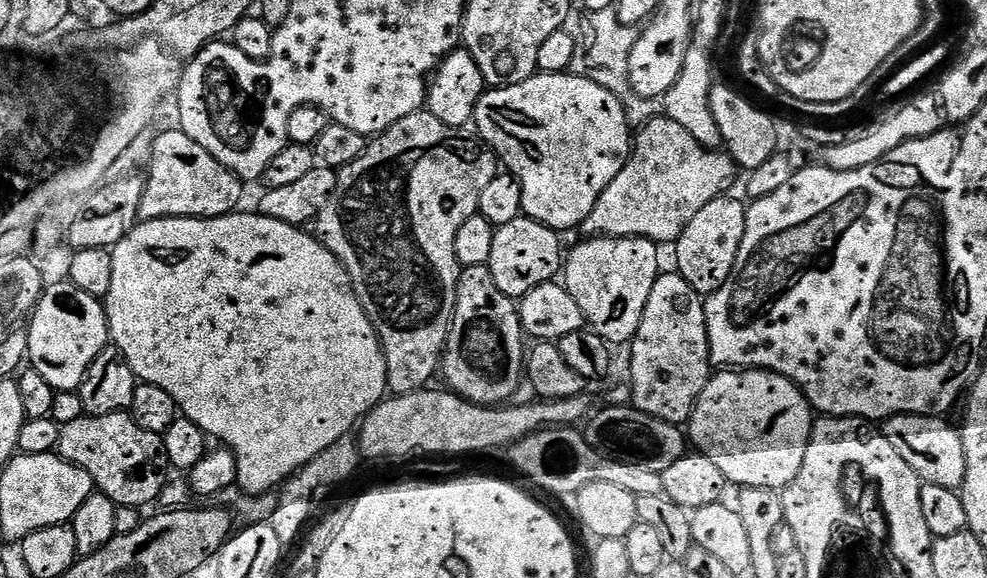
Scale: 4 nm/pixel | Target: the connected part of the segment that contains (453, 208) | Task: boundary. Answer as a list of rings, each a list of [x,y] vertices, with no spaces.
[[[421,110],[402,118],[402,122],[394,122],[394,126],[381,132],[365,147],[364,155],[339,169],[336,174],[334,194],[330,194],[326,206],[322,206],[322,210],[316,215],[314,221],[316,239],[326,246],[326,250],[333,252],[340,265],[346,270],[352,283],[352,293],[358,298],[366,318],[370,318],[370,322],[374,326],[376,337],[380,339],[380,347],[384,350],[388,367],[388,392],[392,396],[405,396],[411,392],[421,391],[425,386],[431,385],[428,383],[431,382],[432,375],[435,372],[437,375],[438,369],[441,367],[444,343],[448,340],[449,322],[452,321],[453,306],[456,304],[456,286],[462,271],[454,254],[454,238],[458,234],[459,228],[462,227],[462,222],[466,222],[466,218],[477,215],[478,198],[488,183],[494,182],[497,174],[496,153],[481,140],[473,127],[446,126],[446,122],[438,122],[438,118],[434,118],[434,114]]]

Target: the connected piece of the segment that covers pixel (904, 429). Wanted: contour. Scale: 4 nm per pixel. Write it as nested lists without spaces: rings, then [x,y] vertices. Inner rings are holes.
[[[897,414],[883,421],[882,431],[890,446],[898,450],[902,462],[906,462],[906,466],[918,474],[921,482],[959,489],[966,478],[966,454],[960,432],[952,429],[946,421],[938,416]]]

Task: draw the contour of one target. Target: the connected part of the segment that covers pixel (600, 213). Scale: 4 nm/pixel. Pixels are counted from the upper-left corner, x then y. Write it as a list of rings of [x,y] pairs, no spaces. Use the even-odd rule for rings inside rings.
[[[658,114],[635,137],[632,146],[632,155],[629,156],[626,166],[602,190],[594,210],[584,219],[582,228],[589,237],[593,236],[637,236],[656,241],[657,245],[671,245],[682,234],[682,230],[710,202],[729,191],[728,183],[732,180],[734,161],[731,156],[720,150],[705,148],[687,133],[682,126],[672,121],[665,114]]]

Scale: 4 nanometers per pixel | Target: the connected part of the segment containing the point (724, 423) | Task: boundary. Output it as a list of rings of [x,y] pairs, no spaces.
[[[750,368],[747,370],[720,370],[708,377],[702,394],[697,398],[695,406],[692,407],[692,414],[686,424],[686,432],[694,443],[695,451],[702,453],[718,470],[722,470],[725,481],[729,485],[736,484],[737,489],[749,488],[750,486],[762,486],[763,488],[775,488],[782,490],[794,478],[798,478],[798,470],[802,470],[802,458],[806,458],[806,446],[808,439],[812,436],[812,425],[814,423],[814,409],[808,399],[800,392],[800,387],[790,382],[786,377],[779,376],[777,372],[765,372],[762,368]]]

